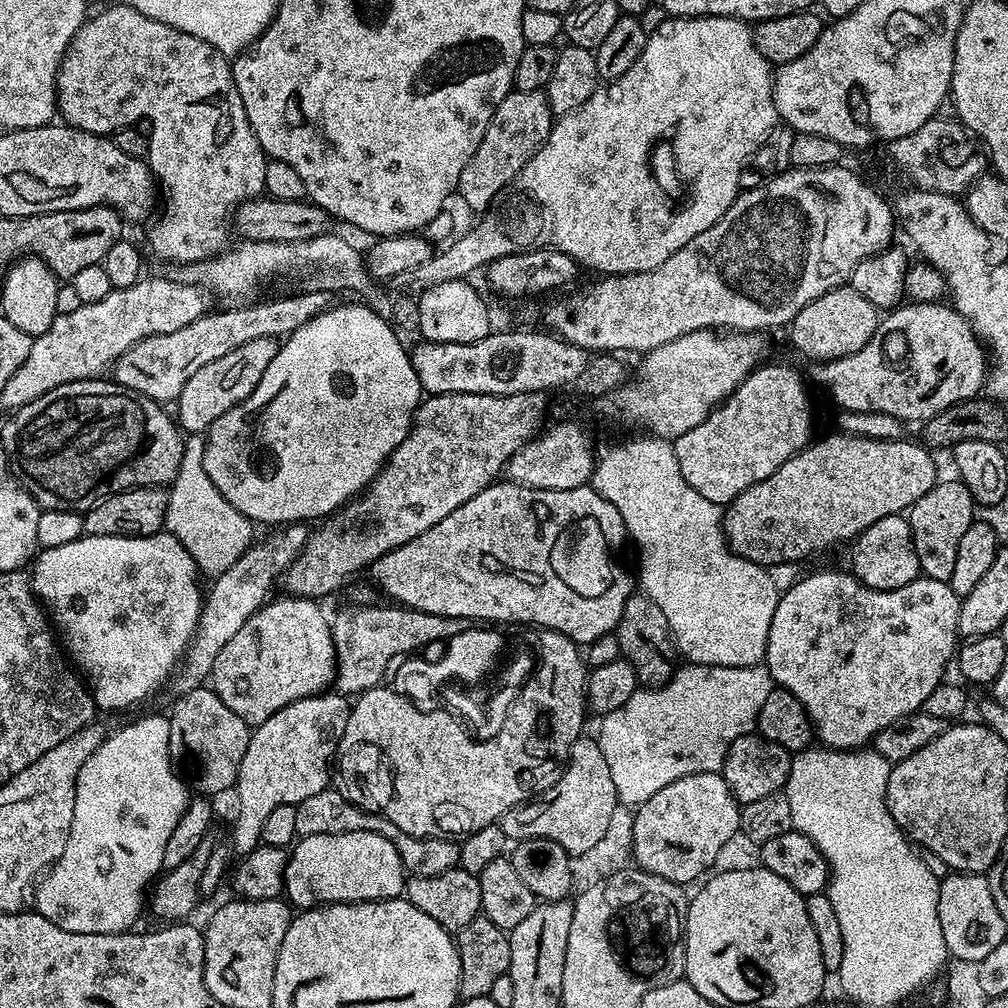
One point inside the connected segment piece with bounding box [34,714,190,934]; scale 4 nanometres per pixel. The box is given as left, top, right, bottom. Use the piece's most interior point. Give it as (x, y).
(129, 796)

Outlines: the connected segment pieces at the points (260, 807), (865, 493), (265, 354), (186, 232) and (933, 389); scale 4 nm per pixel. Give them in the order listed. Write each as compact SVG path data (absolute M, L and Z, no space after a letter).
M325 690L319 696L307 696L298 702L287 704L285 708L278 710L278 714L266 718L266 722L255 725L248 738L246 758L242 758L242 766L238 770L234 785L236 800L240 803L240 813L232 824L230 843L233 853L247 854L260 847L262 825L277 806L296 804L301 799L302 792L304 796L309 796L329 787L330 769L334 764L336 747L339 746L342 734L346 730L349 711L350 700L347 695Z
M835 435L809 443L777 472L770 474L770 478L742 490L742 494L735 496L731 504L723 509L724 536L728 547L736 555L761 566L773 566L800 560L839 540L855 541L861 532L874 526L874 522L907 513L912 504L926 494L926 490L938 483L933 453L923 443L911 444L905 438L875 440L865 436Z
M274 337L256 338L254 341L246 342L245 345L238 346L238 350L230 350L230 354L222 354L222 358L214 358L214 362L202 366L202 370L195 372L190 377L190 382L186 382L186 386L182 386L182 394L178 397L178 405L180 404L179 427L185 433L207 433L209 426L217 418L222 414L226 414L226 410L238 406L238 402L242 402L252 393L254 386L258 386L258 382L262 382L262 374L266 374L266 366L270 366L270 362L274 362L274 354L278 354L280 346L281 341Z
M131 3L116 4L113 8L98 13L97 16L89 15L81 28L74 34L70 46L64 51L64 56L60 59L60 69L56 72L56 107L63 123L71 124L72 127L83 132L113 134L122 128L139 125L140 119L149 120L152 123L152 132L150 131L148 136L149 150L147 159L150 161L150 167L155 179L163 185L163 199L164 196L168 199L168 217L165 220L153 219L147 225L147 227L149 226L148 244L153 248L155 254L164 260L180 264L179 266L189 266L215 257L228 244L226 243L228 228L224 225L224 211L227 208L229 210L235 209L246 200L255 200L264 192L266 153L263 146L258 142L258 138L250 126L250 118L242 106L242 98L238 94L236 83L232 77L232 66L229 57L214 46L210 46L210 42L206 42L202 38L194 38L194 34L180 32L177 28L172 28L168 24L163 24L146 14L142 14L137 8L132 7Z
M908 302L891 309L881 319L870 342L866 342L862 350L837 360L816 362L811 367L811 383L828 388L837 409L846 412L881 412L901 422L923 422L939 412L945 412L960 400L981 395L986 384L986 348L972 331L972 325L947 303Z

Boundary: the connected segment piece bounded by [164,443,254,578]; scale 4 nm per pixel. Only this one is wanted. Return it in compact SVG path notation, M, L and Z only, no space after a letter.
M189 443L184 449L184 457L180 463L180 469L176 475L176 479L170 485L168 492L168 513L164 519L164 528L172 531L172 536L192 555L191 563L195 565L201 573L204 572L209 578L215 578L229 570L234 562L238 562L238 558L253 543L252 528L253 521L243 516L233 504L218 490L218 486L214 486L214 482L210 482L210 474L206 474L204 469L204 449L199 443Z

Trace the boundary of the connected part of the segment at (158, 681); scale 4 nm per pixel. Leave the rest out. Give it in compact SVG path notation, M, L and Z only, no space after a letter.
M83 535L79 540L66 542L66 546L57 548L45 548L31 561L30 579L32 591L46 605L59 635L64 635L63 643L66 645L66 652L74 661L75 667L86 677L90 685L93 700L96 702L97 709L104 708L132 708L135 704L143 702L147 696L152 696L168 680L168 675L176 668L176 663L181 663L182 657L189 650L196 628L199 626L200 611L202 607L202 590L200 594L200 584L196 581L198 572L195 567L171 568L168 565L168 552L164 548L148 548L149 541L144 538L129 538L127 536L90 536Z

